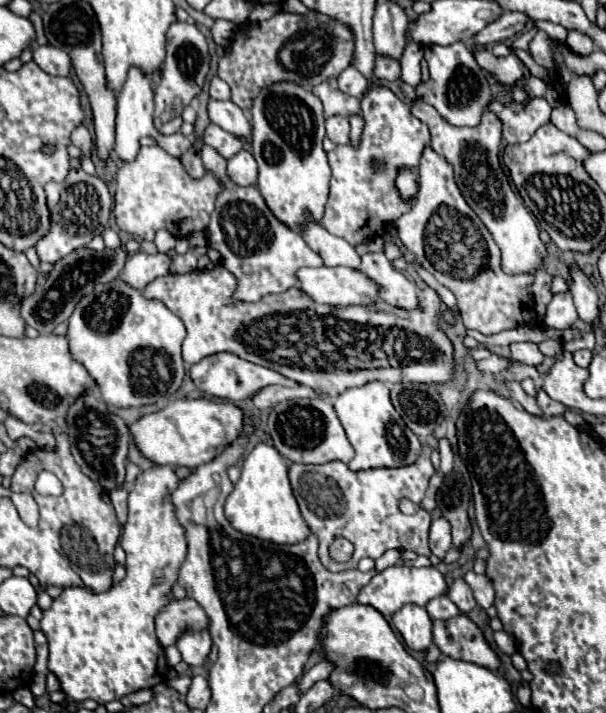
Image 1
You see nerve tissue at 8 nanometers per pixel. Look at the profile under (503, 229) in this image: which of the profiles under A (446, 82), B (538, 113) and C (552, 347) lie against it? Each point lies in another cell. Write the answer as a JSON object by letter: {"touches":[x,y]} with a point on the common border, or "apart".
{"A":{"touches":[446,119]},"B":{"touches":[500,121]},"C":"apart"}

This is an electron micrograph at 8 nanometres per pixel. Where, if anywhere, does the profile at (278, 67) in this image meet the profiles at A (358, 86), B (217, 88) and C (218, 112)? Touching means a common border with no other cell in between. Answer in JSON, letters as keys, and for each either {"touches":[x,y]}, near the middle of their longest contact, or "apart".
{"A":{"touches":[344,69]},"B":{"touches":[226,83]},"C":{"touches":[239,107]}}

